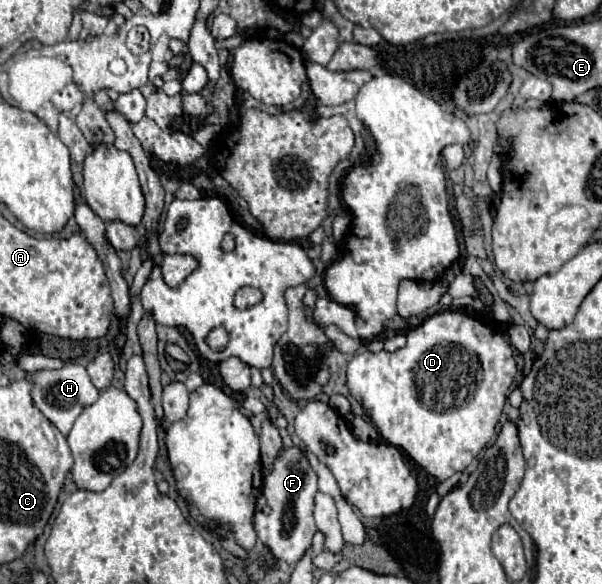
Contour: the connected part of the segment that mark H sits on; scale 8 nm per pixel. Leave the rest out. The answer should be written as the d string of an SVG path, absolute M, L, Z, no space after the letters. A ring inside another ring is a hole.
M66 364L64 368L58 370L40 370L34 374L32 382L34 382L32 390L34 404L64 436L68 436L74 420L84 412L84 408L92 406L98 400L98 390L92 384L86 368L80 364Z

